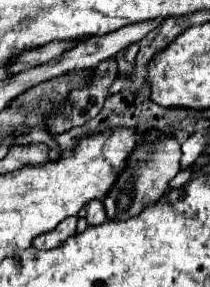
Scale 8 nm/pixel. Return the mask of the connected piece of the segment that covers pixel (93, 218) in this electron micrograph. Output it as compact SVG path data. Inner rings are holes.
M97 200L97 202L89 202L87 204L87 214L85 214L85 220L89 226L99 226L103 224L107 218L105 218L105 210L103 210L103 202Z

